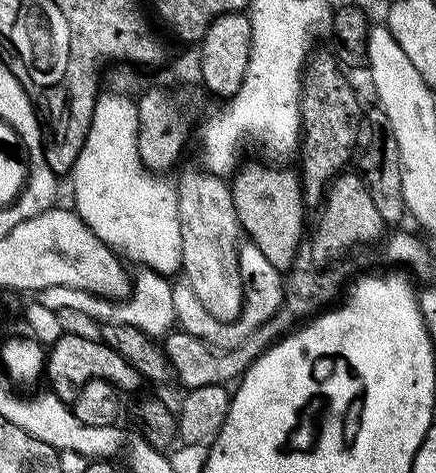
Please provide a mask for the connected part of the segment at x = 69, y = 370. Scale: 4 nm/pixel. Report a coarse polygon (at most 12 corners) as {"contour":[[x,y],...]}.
{"contour":[[62,332],[44,360],[49,391],[73,402],[88,382],[119,390],[138,371],[101,340]]}

